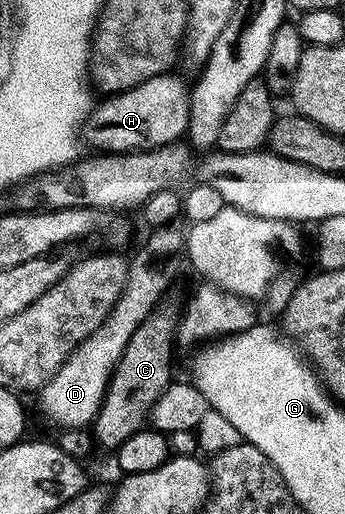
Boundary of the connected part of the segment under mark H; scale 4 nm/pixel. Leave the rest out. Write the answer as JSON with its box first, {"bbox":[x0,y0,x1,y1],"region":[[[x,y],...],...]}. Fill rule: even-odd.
{"bbox":[82,72,192,154],"region":[[[176,72],[159,74],[142,84],[138,84],[134,88],[130,88],[126,92],[113,94],[100,101],[93,105],[92,112],[84,122],[84,129],[82,131],[83,141],[87,145],[89,142],[96,149],[93,151],[126,154],[137,150],[157,150],[163,146],[179,143],[188,133],[192,96],[189,83],[184,83],[176,75]]]}

